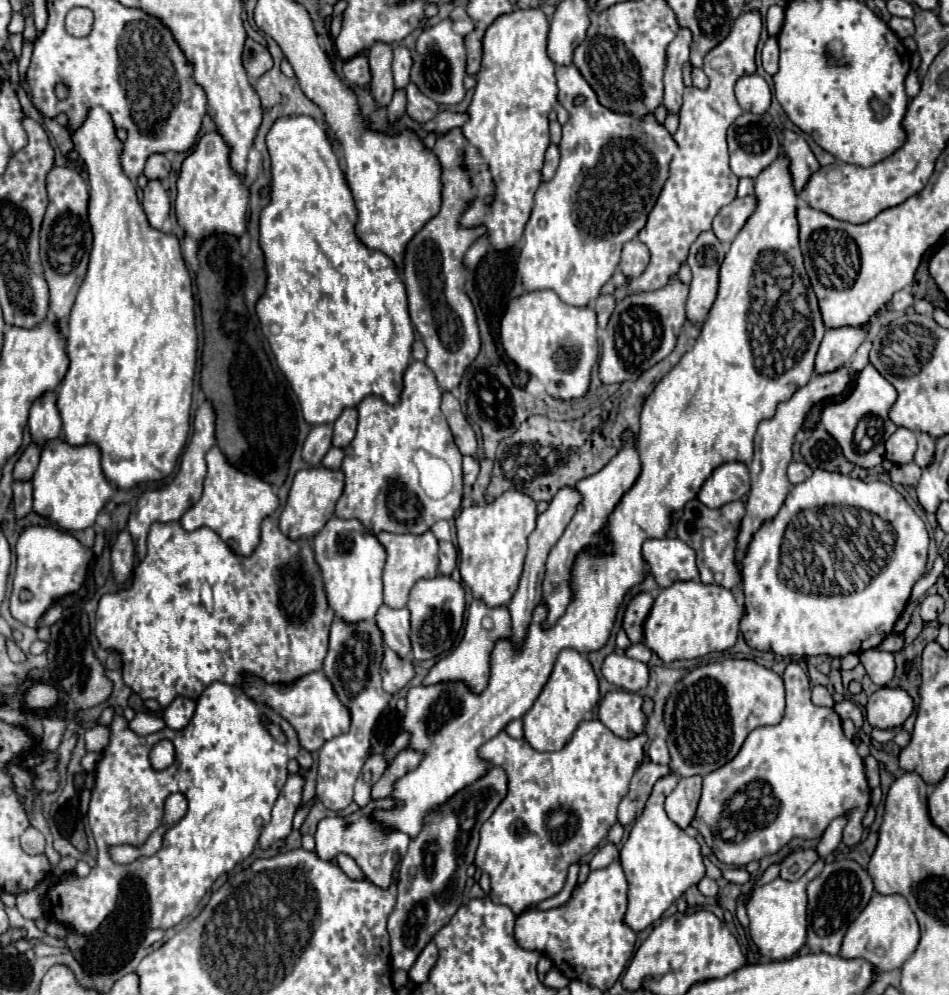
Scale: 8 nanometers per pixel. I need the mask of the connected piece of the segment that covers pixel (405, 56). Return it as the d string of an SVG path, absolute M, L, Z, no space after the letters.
M398 46L394 50L394 62L392 62L396 88L406 88L406 84L410 82L410 68L412 68L410 50L406 46Z

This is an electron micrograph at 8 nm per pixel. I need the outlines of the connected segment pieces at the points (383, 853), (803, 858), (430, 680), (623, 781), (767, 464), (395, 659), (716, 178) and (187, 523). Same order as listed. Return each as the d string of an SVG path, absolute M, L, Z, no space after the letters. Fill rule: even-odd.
M390 796L390 798L382 798L382 800L372 800L368 806L360 808L354 814L332 816L332 818L320 820L318 830L314 834L314 838L316 838L316 850L314 852L322 860L332 860L340 852L346 852L356 860L356 864L362 868L362 872L368 878L372 878L372 882L376 882L378 886L388 886L388 882L392 882L392 870L394 870L398 858L402 858L406 854L410 836L396 830L396 828L386 828L384 824L374 820L372 814L376 810L392 810L398 806L402 806L402 802Z
M800 850L796 854L790 854L780 868L780 876L784 880L798 880L816 860L818 860L818 852L814 850Z
M474 600L468 608L468 622L466 622L464 630L466 632L464 632L464 638L458 644L458 648L443 656L444 658L441 658L440 662L436 662L430 668L422 686L440 684L440 682L464 682L468 686L468 690L472 690L472 694L480 694L488 686L492 650L498 640L508 640L508 636L512 634L512 620L510 620L508 606L490 608L482 600Z
M584 720L572 740L558 752L538 752L526 740L510 738L504 730L478 750L482 760L504 768L508 778L508 792L494 814L482 824L476 850L476 866L490 876L492 902L506 904L514 914L522 914L564 888L568 866L596 848L616 822L618 804L628 794L634 770L642 764L646 740L646 732L632 738L618 738L600 720Z
M840 366L832 372L826 372L826 374L816 374L806 386L798 388L794 392L794 396L786 402L782 402L776 410L776 416L770 418L770 420L764 420L760 422L758 426L758 432L756 432L756 442L754 442L754 460L750 464L750 478L752 478L752 488L750 488L750 494L748 494L748 500L746 500L746 516L740 524L740 532L738 532L738 538L736 538L736 566L738 570L742 570L742 560L748 552L748 546L752 542L752 536L768 522L772 522L788 494L788 488L790 488L790 482L786 478L786 468L792 460L792 444L794 444L794 436L796 432L802 428L802 422L808 414L808 410L824 400L824 398L830 398L830 396L838 396L846 390L846 386L850 384L852 380L852 374L846 366Z
M386 646L380 674L384 680L384 690L394 694L394 692L402 690L414 678L414 666L408 658L398 656L392 648Z
M758 12L742 14L730 32L730 36L712 48L704 56L704 72L710 78L710 86L700 90L696 86L684 88L684 104L680 108L680 126L674 134L678 150L670 162L670 178L648 216L638 240L650 248L648 268L628 282L628 294L640 294L664 288L672 276L678 274L686 262L690 244L700 232L712 228L714 216L720 208L728 206L736 198L738 178L728 166L726 130L744 112L734 98L734 84L744 74L756 72L756 46L760 38L762 22Z
M212 446L206 454L208 474L204 480L204 492L202 498L184 512L180 518L180 524L184 530L196 530L200 526L208 526L236 550L236 554L248 556L260 542L260 524L266 516L270 516L278 508L278 496L272 492L272 486L268 482L262 482L254 474L244 474L236 470L224 452L218 446Z

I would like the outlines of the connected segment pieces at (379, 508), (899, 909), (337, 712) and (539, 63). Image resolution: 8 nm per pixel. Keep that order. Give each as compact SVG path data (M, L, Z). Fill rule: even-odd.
M414 360L404 372L404 388L396 404L388 404L380 396L366 396L358 404L358 432L346 448L340 468L346 480L344 492L336 502L334 514L338 518L358 518L372 534L382 530L422 534L438 520L450 520L458 512L464 492L462 454L456 450L448 422L444 422L444 414L440 412L440 396L442 390L432 370L424 362ZM420 470L438 476L438 484L452 484L454 474L454 488L442 500L426 496L420 488Z
M874 894L868 906L860 912L860 916L848 928L840 956L842 958L862 958L874 966L876 974L900 968L916 950L920 940L920 928L914 912L908 902L900 896L882 896Z
M322 670L310 672L290 684L288 682L266 682L264 678L260 678L256 674L244 672L242 674L242 690L256 704L270 706L276 714L286 718L294 726L302 748L306 748L310 752L320 750L326 740L348 732L350 714L342 706L342 702L336 698L332 684L328 682L328 678L324 678Z
M516 8L510 14L498 16L486 30L482 46L482 68L476 74L476 90L472 104L468 106L470 120L462 126L464 136L470 144L474 144L482 158L488 162L490 172L496 182L496 198L490 206L484 206L480 202L472 202L472 206L464 212L460 224L462 226L478 226L484 224L490 234L490 242L496 250L504 250L510 246L516 246L522 238L524 226L530 218L532 206L534 206L534 194L542 180L542 162L544 152L550 144L548 138L548 112L552 110L556 102L556 76L554 76L554 62L550 60L546 52L548 44L548 18L540 8Z

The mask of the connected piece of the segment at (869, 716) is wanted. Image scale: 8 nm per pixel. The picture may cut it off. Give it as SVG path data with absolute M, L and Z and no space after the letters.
M880 688L876 690L866 704L866 720L872 728L890 730L898 728L912 714L912 698L904 690Z

